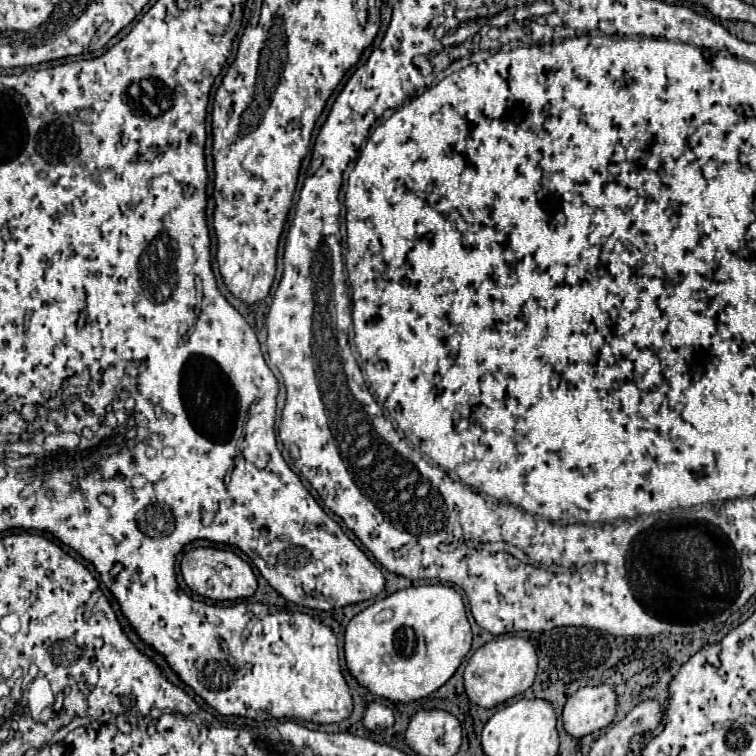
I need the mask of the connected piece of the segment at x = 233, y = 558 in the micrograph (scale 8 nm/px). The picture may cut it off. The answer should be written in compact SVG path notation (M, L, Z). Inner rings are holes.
M213 547L191 549L189 553L183 555L181 573L191 591L195 591L203 597L209 597L213 601L247 599L257 591L257 579L255 579L253 569L233 551L223 551L223 549L213 549Z

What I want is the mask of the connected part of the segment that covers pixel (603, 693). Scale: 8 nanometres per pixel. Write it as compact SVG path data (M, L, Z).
M611 685L583 687L571 695L563 709L563 727L571 737L585 737L605 729L617 709L617 695Z

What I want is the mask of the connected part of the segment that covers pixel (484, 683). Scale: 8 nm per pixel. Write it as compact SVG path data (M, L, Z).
M521 637L495 639L479 647L471 655L463 673L465 693L479 707L497 707L513 699L515 695L527 691L535 681L535 671L537 671L535 647L527 639L521 639Z

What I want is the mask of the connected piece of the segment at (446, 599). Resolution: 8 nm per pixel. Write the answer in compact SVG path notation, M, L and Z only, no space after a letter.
M419 585L401 589L363 609L345 629L345 661L349 673L371 693L389 701L409 703L431 695L451 679L469 649L471 627L465 615L465 605L461 595L449 585Z

